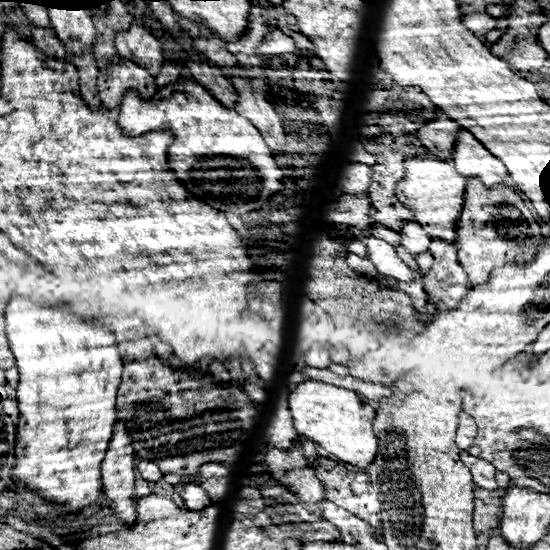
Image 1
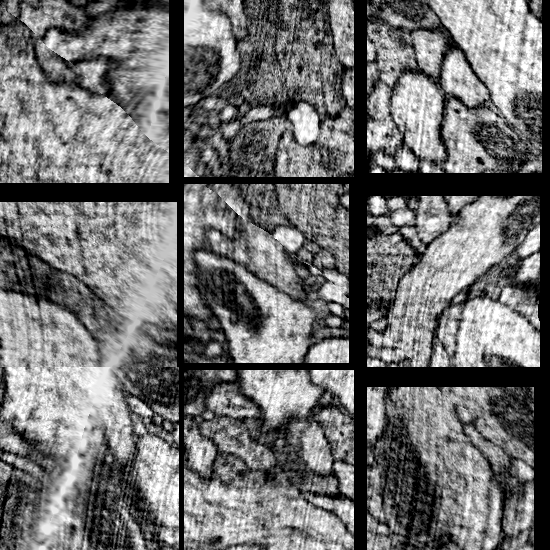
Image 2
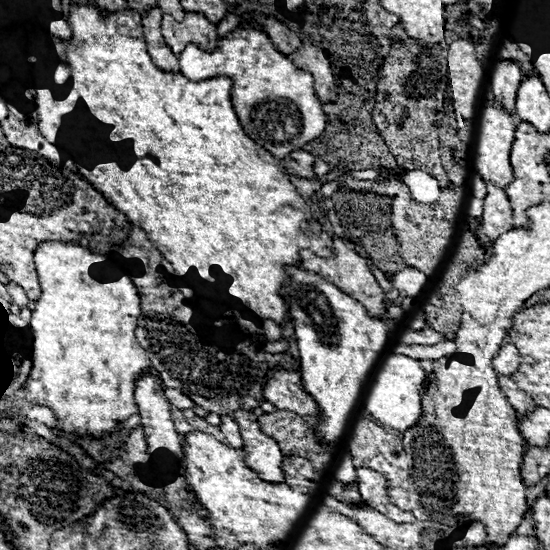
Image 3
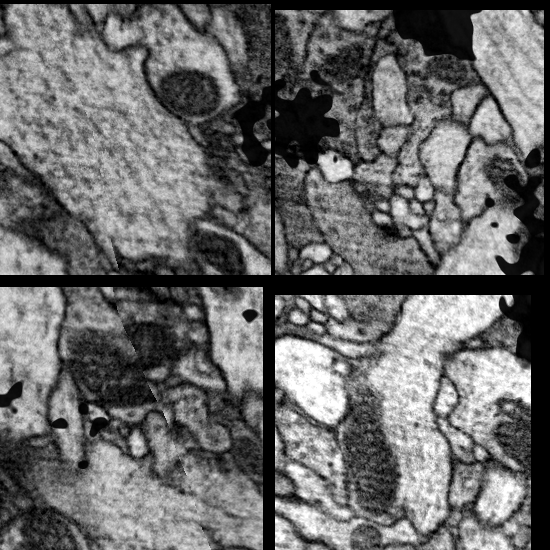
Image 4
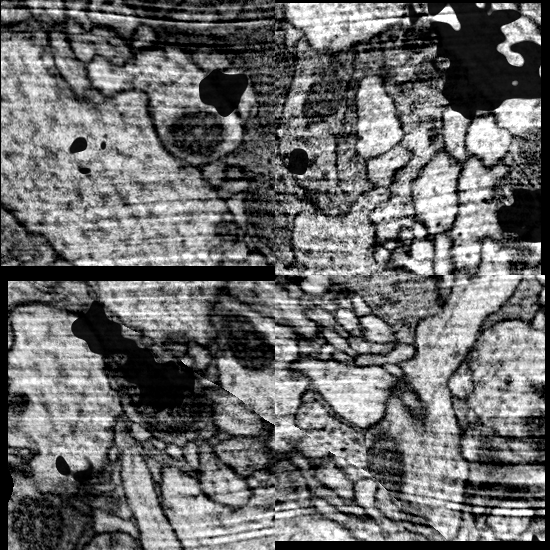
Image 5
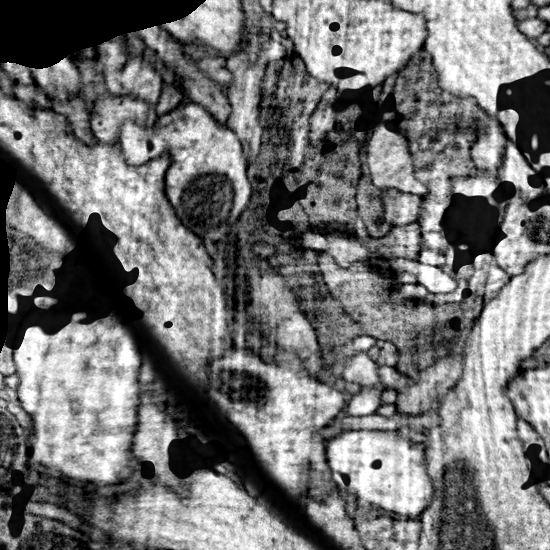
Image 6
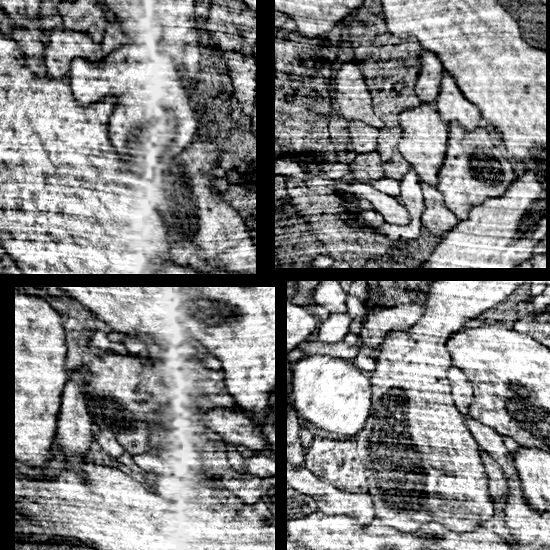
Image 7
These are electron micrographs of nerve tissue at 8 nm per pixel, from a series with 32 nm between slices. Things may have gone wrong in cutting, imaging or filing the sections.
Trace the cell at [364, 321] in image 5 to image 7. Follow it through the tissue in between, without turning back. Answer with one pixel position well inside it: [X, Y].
[356, 309]

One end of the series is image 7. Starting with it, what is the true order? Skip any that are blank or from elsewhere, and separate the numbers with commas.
7, 6, 1, 4, 2, 3, 5

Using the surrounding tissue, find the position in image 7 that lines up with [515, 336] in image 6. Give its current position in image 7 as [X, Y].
[468, 299]

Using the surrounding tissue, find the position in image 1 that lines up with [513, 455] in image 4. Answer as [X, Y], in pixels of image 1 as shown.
[537, 478]

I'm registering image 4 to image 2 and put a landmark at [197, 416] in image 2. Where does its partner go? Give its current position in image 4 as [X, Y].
[158, 383]

